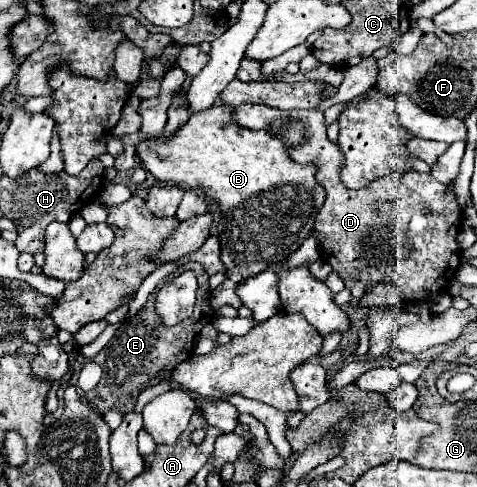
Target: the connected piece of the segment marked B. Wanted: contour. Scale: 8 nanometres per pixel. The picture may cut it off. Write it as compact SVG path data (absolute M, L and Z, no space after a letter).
M221 104L191 114L187 124L169 138L143 138L135 150L141 164L159 182L173 182L183 188L209 188L209 196L213 194L211 198L219 206L221 220L217 224L217 236L221 244L221 262L225 264L225 282L211 294L213 310L223 304L239 308L241 300L235 294L235 286L293 254L313 228L315 214L325 198L323 188L319 190L319 184L315 182L315 170L311 170L311 166L291 160L285 142L275 138L269 130L247 130L235 126L231 122L231 110L231 106Z

